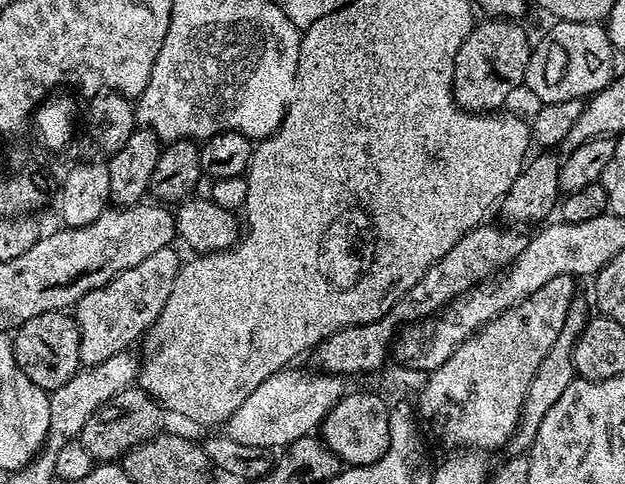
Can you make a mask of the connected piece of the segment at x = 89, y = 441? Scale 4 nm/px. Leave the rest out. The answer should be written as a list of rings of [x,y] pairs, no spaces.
[[[133,385],[122,393],[110,397],[110,401],[103,403],[94,412],[90,421],[86,421],[78,441],[94,461],[99,461],[101,464],[120,461],[130,449],[161,434],[163,427],[160,426],[164,423],[164,415],[166,416],[165,408],[151,399],[139,385]]]

